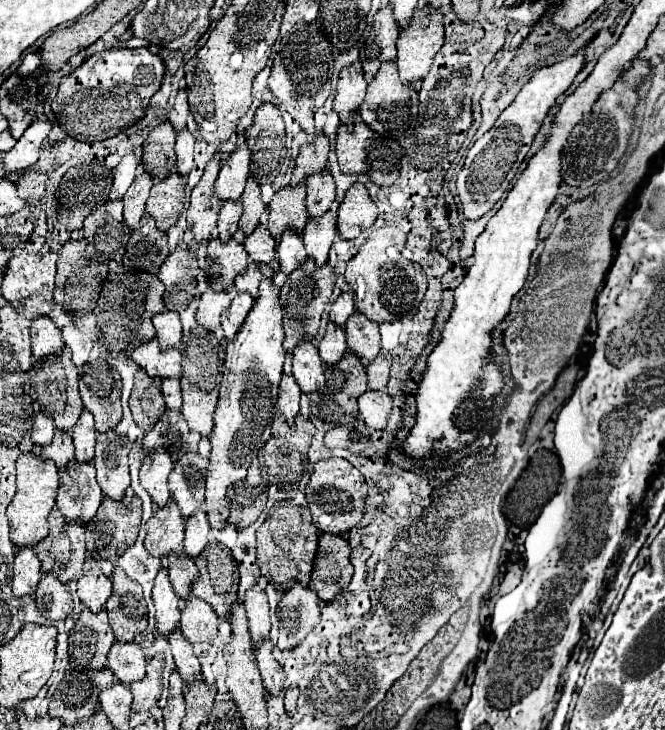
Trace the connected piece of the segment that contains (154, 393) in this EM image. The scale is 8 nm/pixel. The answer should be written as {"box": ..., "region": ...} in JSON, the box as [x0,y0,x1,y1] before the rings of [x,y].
{"box":[129,370,165,432],"region":[[[145,370],[135,374],[135,388],[131,392],[129,408],[135,424],[143,432],[149,432],[165,414],[165,402],[159,386],[161,378],[149,378]]]}

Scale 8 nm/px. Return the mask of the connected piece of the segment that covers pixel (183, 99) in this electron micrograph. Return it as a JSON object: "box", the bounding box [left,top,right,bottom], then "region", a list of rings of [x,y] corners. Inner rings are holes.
{"box":[169,90,189,132],"region":[[[179,90],[175,96],[175,104],[169,112],[169,122],[177,132],[187,128],[187,118],[189,118],[189,108],[187,108],[187,92]]]}

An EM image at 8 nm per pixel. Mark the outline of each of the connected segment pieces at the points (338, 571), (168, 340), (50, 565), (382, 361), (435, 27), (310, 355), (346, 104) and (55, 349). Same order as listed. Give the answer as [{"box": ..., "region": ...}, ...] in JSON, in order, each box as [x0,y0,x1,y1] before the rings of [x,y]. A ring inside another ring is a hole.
[{"box":[309,534,353,604],"region":[[[321,534],[309,588],[327,604],[349,586],[351,576],[353,566],[349,562],[349,542],[341,536]]]},{"box":[153,312,181,350],"region":[[[161,312],[153,316],[153,326],[155,326],[155,338],[161,344],[161,350],[169,350],[181,344],[181,322],[177,312]]]},{"box":[35,508,85,584],"region":[[[55,508],[49,516],[49,536],[35,550],[41,572],[57,574],[65,584],[83,572],[85,564],[85,528],[77,522],[65,522]]]},{"box":[367,352,391,390],"region":[[[381,352],[373,362],[367,364],[367,384],[371,390],[385,390],[387,380],[389,380],[389,370],[391,370],[391,354]]]},{"box":[397,6,443,84],"region":[[[425,6],[413,14],[411,26],[397,40],[397,70],[405,84],[421,82],[443,46],[443,14]]]},{"box":[293,342,325,394],"region":[[[305,342],[293,352],[293,376],[301,388],[301,394],[311,394],[325,386],[323,364],[317,348],[311,342]]]},{"box":[333,64,367,130],"region":[[[353,64],[351,68],[341,70],[341,78],[339,78],[339,84],[337,84],[337,94],[335,94],[335,100],[333,100],[333,110],[337,112],[339,120],[347,124],[349,130],[351,130],[351,126],[349,126],[349,118],[353,116],[353,110],[359,110],[361,102],[365,100],[365,90],[367,90],[367,82],[365,82],[365,78],[363,78],[361,64]]]},{"box":[31,316,65,360],"region":[[[47,316],[33,320],[33,324],[31,324],[31,348],[33,348],[35,360],[47,358],[49,354],[61,354],[63,346],[65,344],[61,340],[59,328]]]}]

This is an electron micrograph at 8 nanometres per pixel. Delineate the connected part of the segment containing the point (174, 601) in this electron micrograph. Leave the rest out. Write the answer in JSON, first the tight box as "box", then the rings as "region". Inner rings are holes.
{"box":[153,568,181,638],"region":[[[161,568],[161,572],[155,578],[153,602],[155,602],[157,634],[167,638],[173,630],[177,630],[177,622],[179,622],[181,610],[179,610],[179,598],[175,596],[173,586],[169,582],[169,576],[167,576],[167,572],[163,568]]]}

